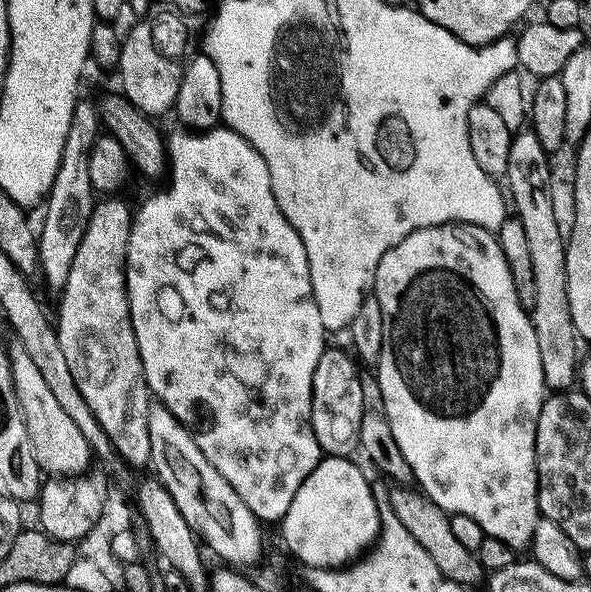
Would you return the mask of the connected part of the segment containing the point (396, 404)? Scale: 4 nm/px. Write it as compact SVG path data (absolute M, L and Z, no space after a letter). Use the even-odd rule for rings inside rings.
M445 224L427 226L421 230L410 232L406 240L394 244L378 260L374 297L382 304L382 324L384 339L380 361L375 363L374 373L382 388L384 411L390 420L390 432L394 432L394 440L398 440L398 448L402 448L402 456L406 456L406 464L416 477L415 485L429 500L438 504L449 515L465 514L482 524L485 535L497 538L508 545L512 551L527 551L532 545L534 528L541 520L538 504L538 480L536 479L536 421L546 397L546 387L542 376L542 356L538 356L538 336L532 327L529 311L520 303L520 294L516 291L516 278L512 275L512 266L500 247L497 235L485 230L482 226L467 224Z

